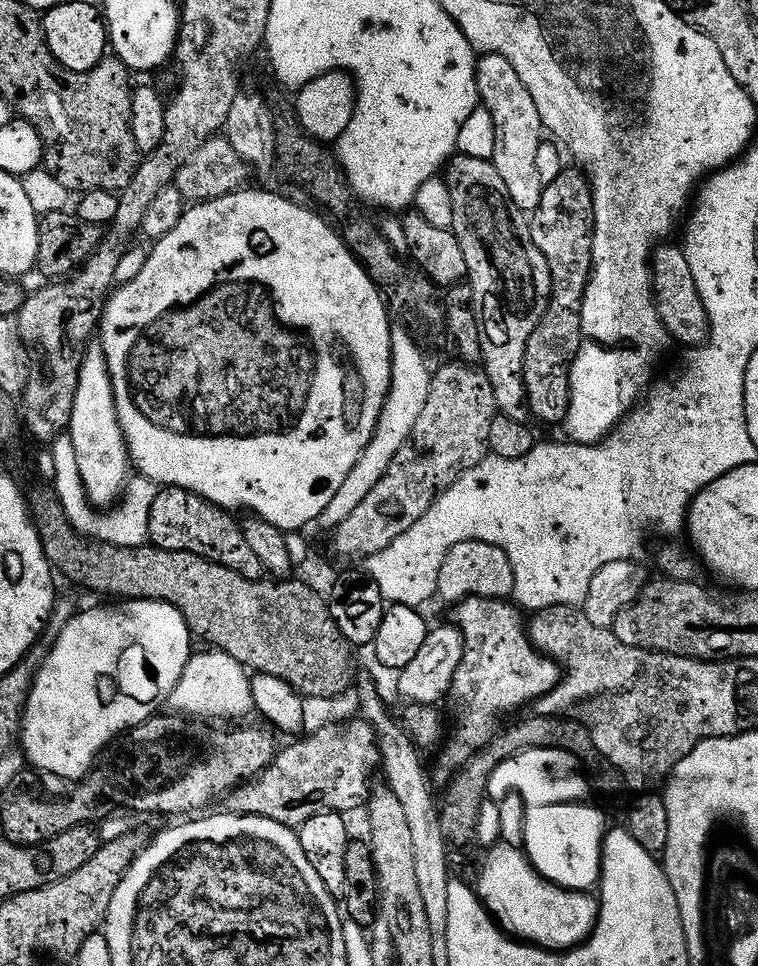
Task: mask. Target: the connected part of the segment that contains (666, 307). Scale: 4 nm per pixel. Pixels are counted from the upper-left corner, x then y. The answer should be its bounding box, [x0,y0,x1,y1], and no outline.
[650,242,708,346]

